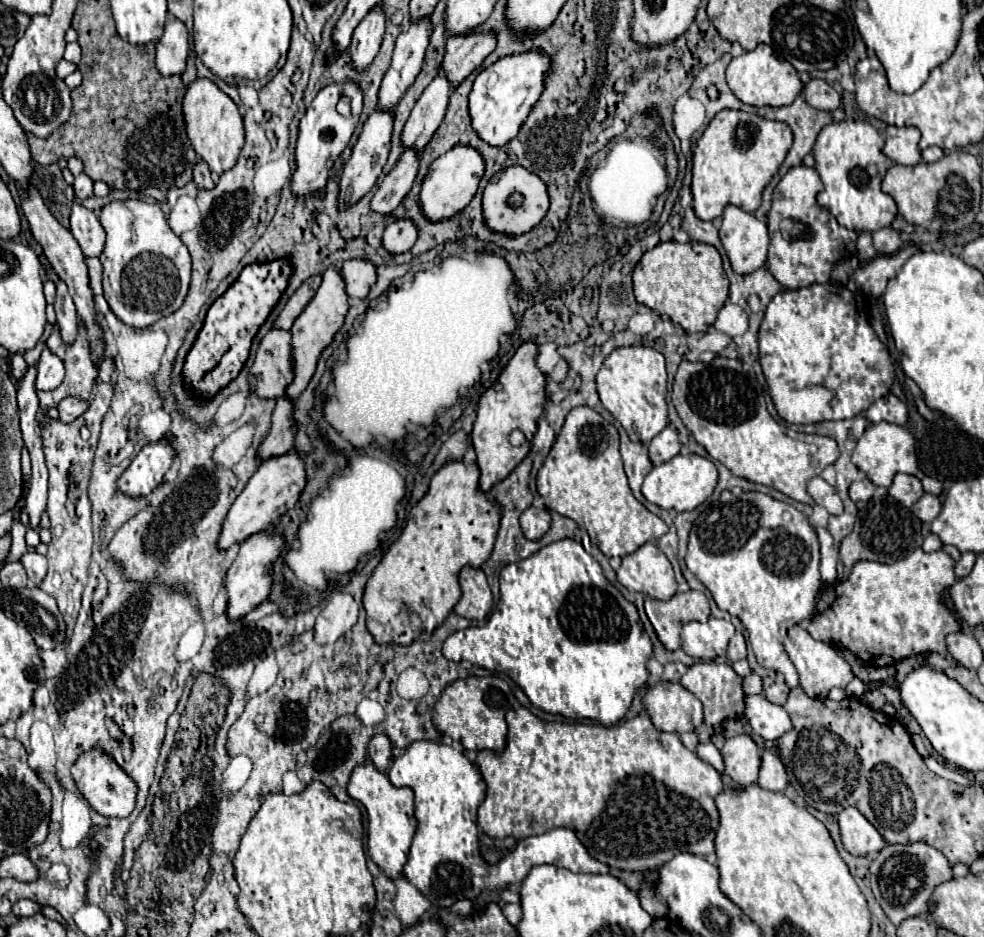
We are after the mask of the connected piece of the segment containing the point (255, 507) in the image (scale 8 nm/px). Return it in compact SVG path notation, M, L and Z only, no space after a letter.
M290 451L286 455L262 461L260 467L256 469L256 473L246 483L244 491L236 497L234 505L230 507L230 511L224 519L220 537L216 541L216 547L220 551L226 551L234 543L244 543L248 537L252 537L256 533L270 531L278 523L280 515L290 511L298 503L298 497L300 497L304 485L306 485L304 461L296 451Z

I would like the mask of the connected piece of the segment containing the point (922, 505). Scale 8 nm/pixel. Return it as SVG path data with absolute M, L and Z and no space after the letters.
M926 493L914 507L912 507L912 513L914 517L918 517L922 523L932 523L942 511L942 503L940 503L940 497L936 495L930 495Z

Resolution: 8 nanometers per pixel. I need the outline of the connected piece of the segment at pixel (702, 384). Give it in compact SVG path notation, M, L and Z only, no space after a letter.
M718 355L708 365L682 361L674 379L672 403L686 429L712 459L726 465L736 477L774 487L800 503L814 503L806 493L806 483L840 457L834 439L806 433L794 437L784 425L778 425L766 411L762 389L744 373L740 359Z

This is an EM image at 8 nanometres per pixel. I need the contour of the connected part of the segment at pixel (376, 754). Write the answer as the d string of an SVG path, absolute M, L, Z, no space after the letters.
M376 733L368 743L368 759L374 763L374 767L382 773L388 771L388 763L392 759L392 743L388 735Z

